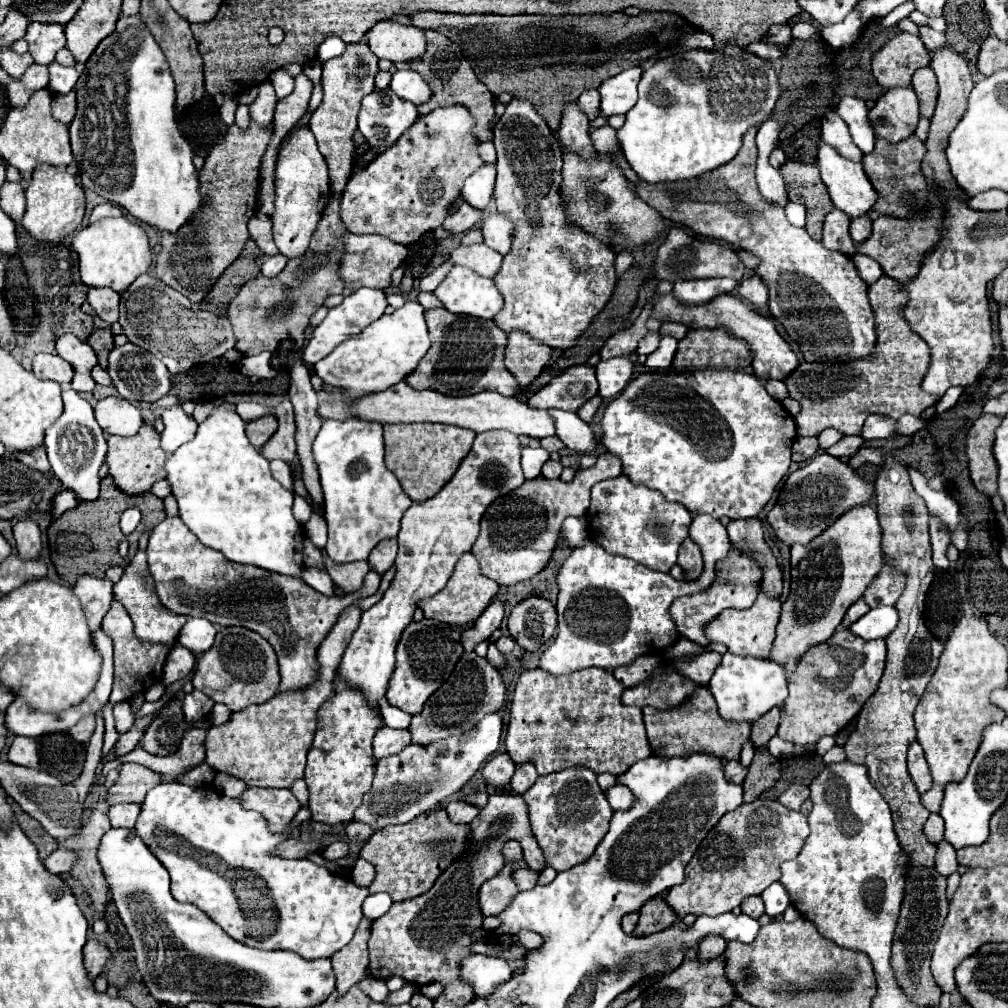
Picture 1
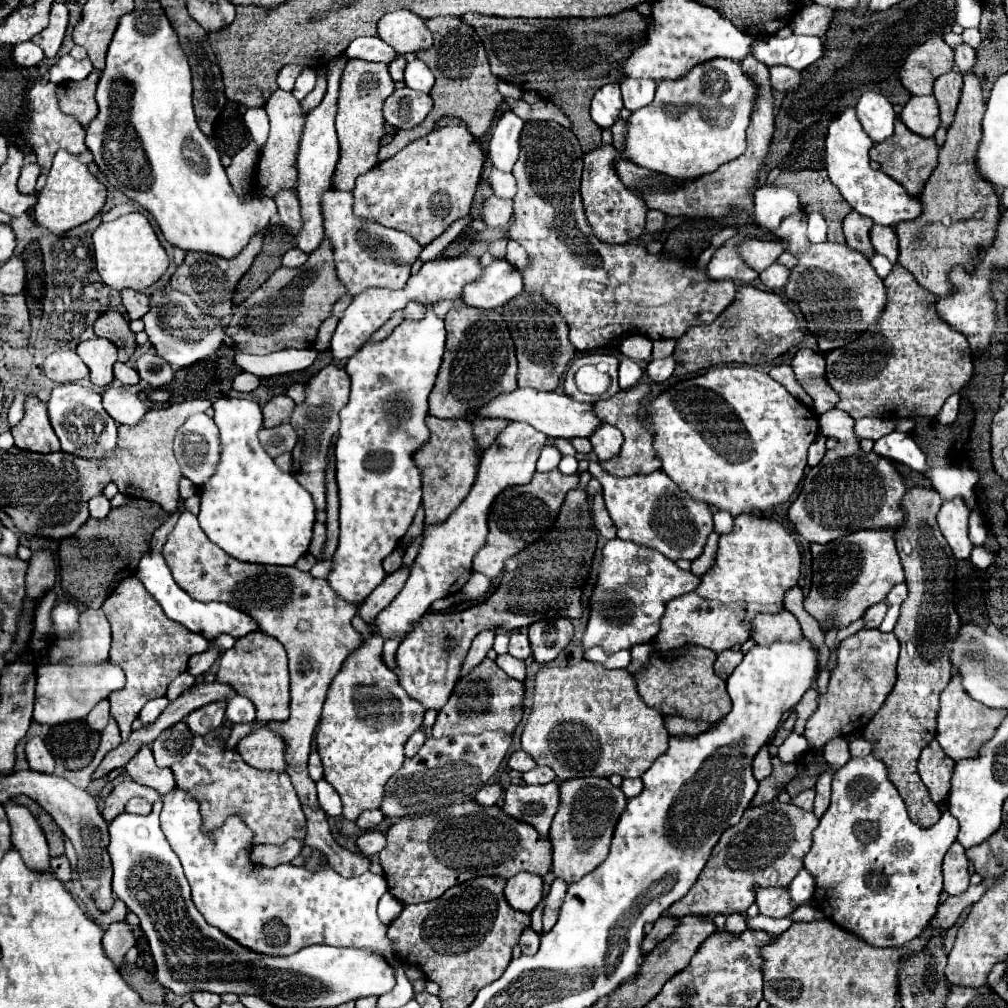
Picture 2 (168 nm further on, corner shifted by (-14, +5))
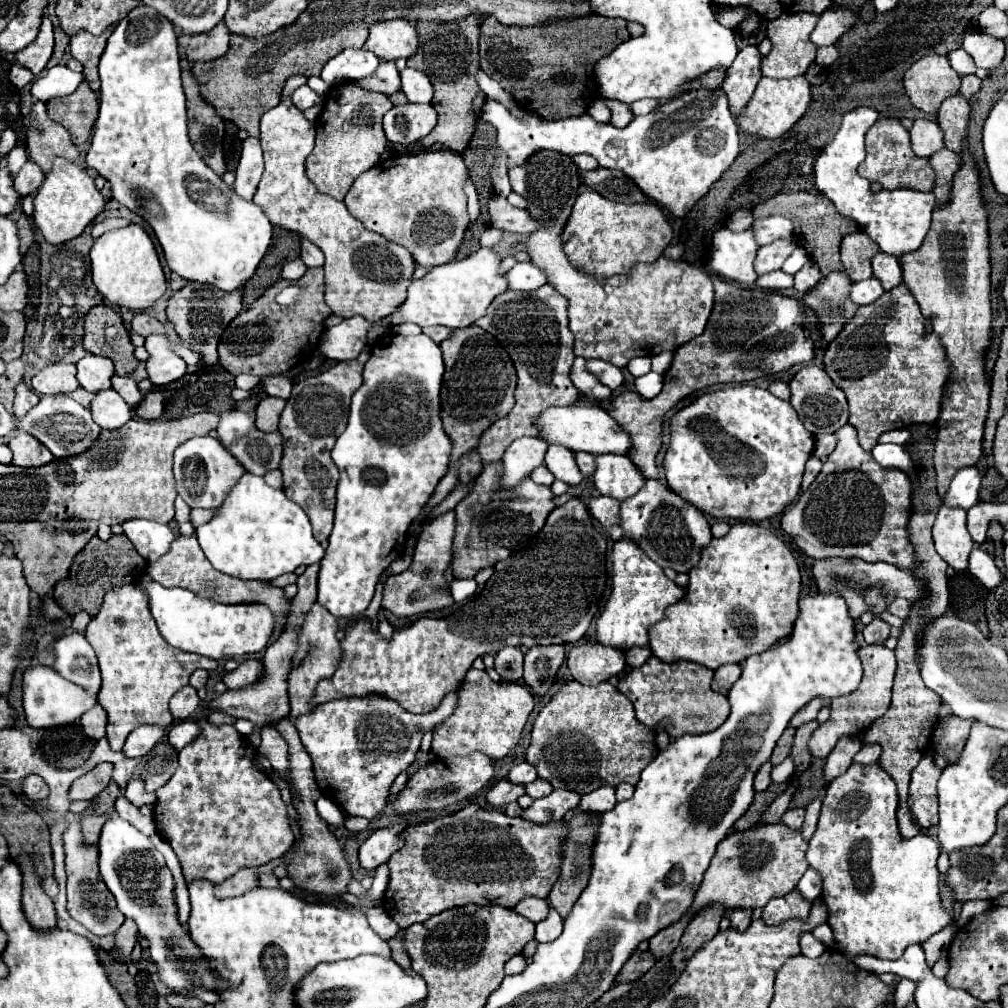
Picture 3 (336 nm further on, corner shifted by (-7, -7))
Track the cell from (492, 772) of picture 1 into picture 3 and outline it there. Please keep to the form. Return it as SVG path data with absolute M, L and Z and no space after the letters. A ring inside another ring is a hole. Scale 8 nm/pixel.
M527 761L513 765L511 771L509 771L509 781L511 781L511 783L527 785L527 783L531 783L531 781L535 781L535 779L537 779L537 771L535 771Z

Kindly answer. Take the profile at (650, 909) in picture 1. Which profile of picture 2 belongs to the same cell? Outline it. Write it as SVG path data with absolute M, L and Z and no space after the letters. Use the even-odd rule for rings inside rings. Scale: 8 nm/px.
M662 915L662 917L654 923L654 929L644 937L644 941L642 941L642 953L648 955L660 941L664 941L664 939L674 931L676 925L678 925L678 919L672 919L672 917L668 917L668 915Z

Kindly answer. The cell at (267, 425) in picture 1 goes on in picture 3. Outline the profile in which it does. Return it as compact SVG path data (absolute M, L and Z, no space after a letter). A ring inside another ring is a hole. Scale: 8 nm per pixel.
M265 397L259 405L257 405L257 429L263 433L271 433L277 431L279 427L279 417L281 411L285 409L285 401L277 399L277 397Z

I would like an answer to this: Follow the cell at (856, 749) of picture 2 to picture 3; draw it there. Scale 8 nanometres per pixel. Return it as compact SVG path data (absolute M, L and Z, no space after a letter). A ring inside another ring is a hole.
M863 745L861 751L853 757L853 763L877 763L879 755L881 755L879 745Z

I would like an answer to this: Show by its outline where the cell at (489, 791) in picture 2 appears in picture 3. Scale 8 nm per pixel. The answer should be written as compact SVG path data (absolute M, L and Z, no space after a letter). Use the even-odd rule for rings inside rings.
M499 781L495 783L489 791L487 791L487 803L493 807L501 807L507 805L511 801L515 801L519 795L523 795L523 785L513 785L511 781Z

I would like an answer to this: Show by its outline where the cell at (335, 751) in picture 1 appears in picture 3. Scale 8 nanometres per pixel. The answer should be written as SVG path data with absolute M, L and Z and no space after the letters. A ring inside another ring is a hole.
M459 689L447 693L437 709L423 715L413 715L383 695L345 697L317 705L311 715L303 715L295 725L305 751L313 759L321 793L337 801L345 815L375 819L387 805L395 777L413 763L423 733L443 723L455 711L457 699Z

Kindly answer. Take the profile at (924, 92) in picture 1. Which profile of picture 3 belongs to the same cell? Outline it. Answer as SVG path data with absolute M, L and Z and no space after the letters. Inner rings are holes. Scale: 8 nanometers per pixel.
M961 93L947 97L939 111L937 111L937 123L943 129L943 141L945 147L961 153L963 141L967 137L967 121L969 121L969 103Z

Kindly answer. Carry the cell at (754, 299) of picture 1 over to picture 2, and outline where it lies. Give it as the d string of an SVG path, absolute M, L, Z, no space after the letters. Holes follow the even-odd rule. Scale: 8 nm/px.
M774 263L760 273L762 283L772 291L780 291L788 283L788 277L790 277L790 269L780 265L780 263Z

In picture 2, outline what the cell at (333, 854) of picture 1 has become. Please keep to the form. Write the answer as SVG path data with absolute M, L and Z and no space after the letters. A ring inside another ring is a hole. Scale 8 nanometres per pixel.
M368 831L362 837L358 837L358 847L366 857L378 855L386 847L386 833L380 831Z

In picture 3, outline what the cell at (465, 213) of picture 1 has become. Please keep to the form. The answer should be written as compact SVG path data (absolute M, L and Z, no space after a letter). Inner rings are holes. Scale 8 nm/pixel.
M493 197L489 201L489 217L491 225L499 231L509 231L509 233L531 233L539 223L535 223L525 209L511 207L507 199L503 197Z

